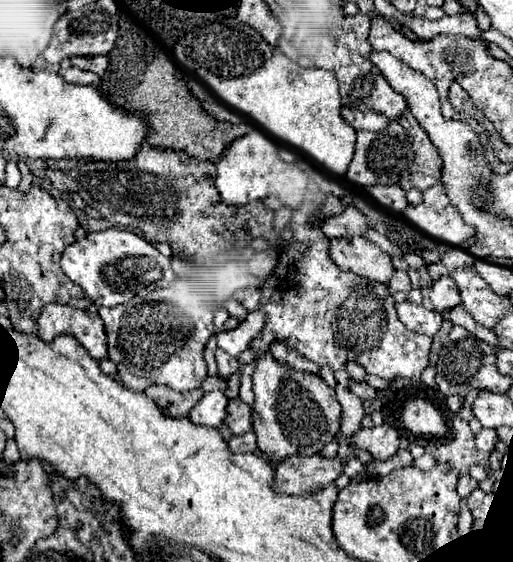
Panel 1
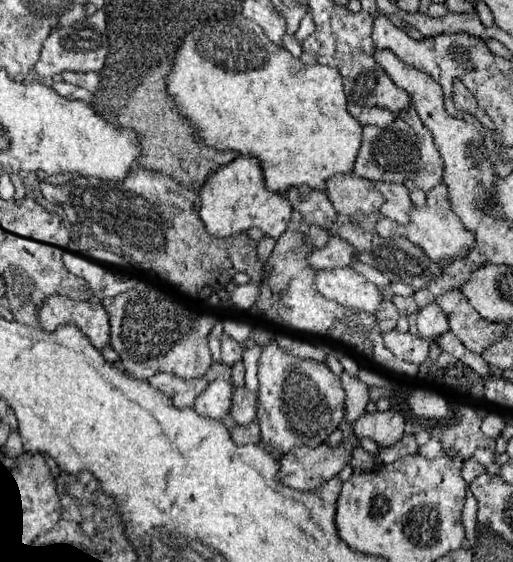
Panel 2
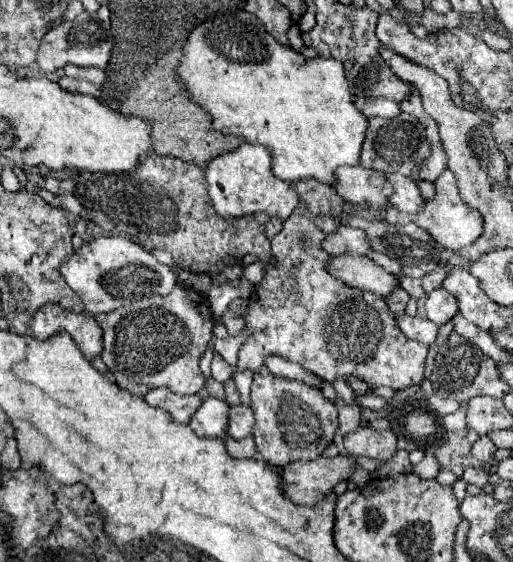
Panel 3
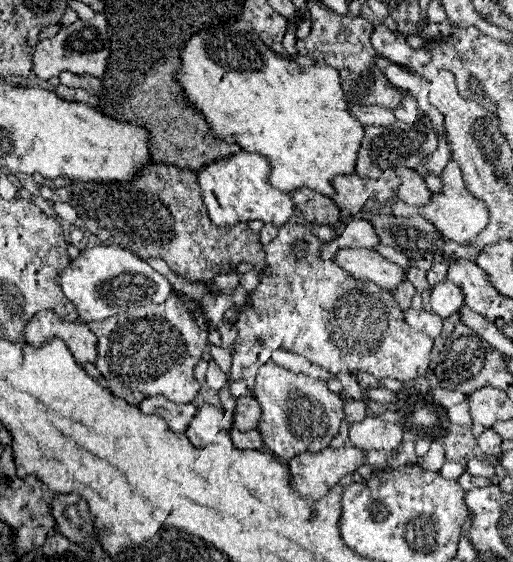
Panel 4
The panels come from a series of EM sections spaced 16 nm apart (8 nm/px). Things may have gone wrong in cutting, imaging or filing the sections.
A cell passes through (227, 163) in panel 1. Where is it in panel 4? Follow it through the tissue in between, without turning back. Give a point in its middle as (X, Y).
(238, 189)

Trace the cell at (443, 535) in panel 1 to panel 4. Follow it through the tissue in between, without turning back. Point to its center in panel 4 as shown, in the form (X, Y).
(412, 519)

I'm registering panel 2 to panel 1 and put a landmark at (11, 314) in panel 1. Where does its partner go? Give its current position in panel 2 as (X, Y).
(14, 308)

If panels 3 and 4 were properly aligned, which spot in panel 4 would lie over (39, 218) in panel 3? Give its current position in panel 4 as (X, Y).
(34, 226)

